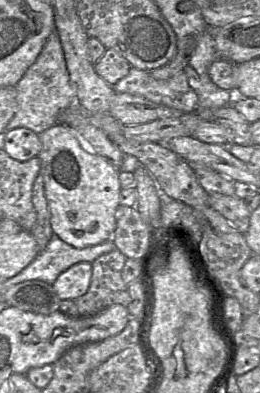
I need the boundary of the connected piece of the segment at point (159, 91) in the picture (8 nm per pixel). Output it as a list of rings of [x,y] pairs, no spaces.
[[[131,67],[128,74],[112,87],[116,93],[141,95],[184,113],[194,112],[199,99],[197,92],[188,84],[184,71],[169,79],[158,80],[149,71]]]

